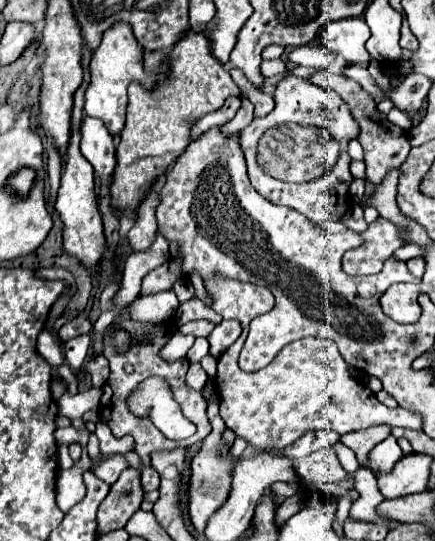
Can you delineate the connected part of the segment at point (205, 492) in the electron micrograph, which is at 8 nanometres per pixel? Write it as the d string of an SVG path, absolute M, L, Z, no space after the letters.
M209 401L206 412L212 426L212 433L204 439L200 453L194 455L194 459L190 463L192 477L190 477L190 489L188 489L188 495L190 495L188 511L190 511L192 521L208 521L212 511L216 511L216 507L220 507L220 503L224 503L224 497L228 497L228 491L230 491L232 467L236 463L236 459L232 459L228 453L226 453L226 457L218 455L218 447L222 445L222 431L226 429L226 425L219 415L219 402Z

